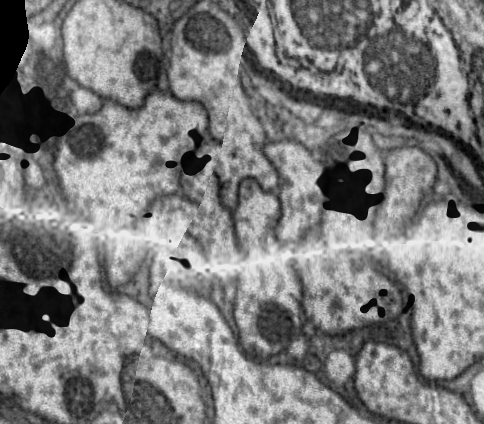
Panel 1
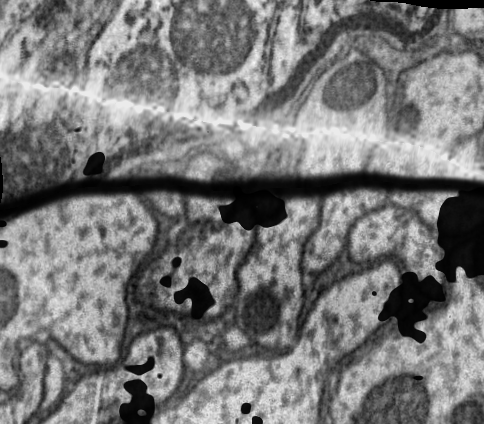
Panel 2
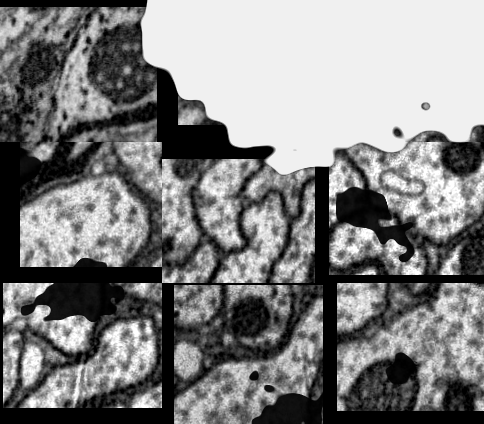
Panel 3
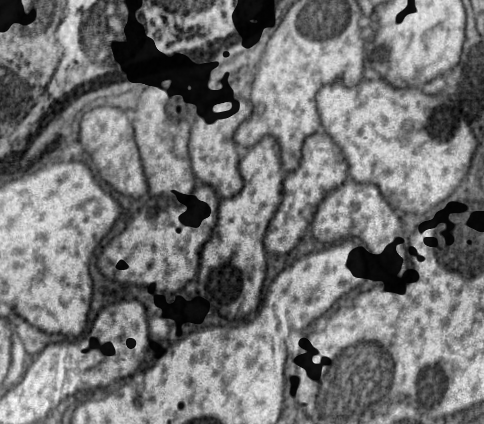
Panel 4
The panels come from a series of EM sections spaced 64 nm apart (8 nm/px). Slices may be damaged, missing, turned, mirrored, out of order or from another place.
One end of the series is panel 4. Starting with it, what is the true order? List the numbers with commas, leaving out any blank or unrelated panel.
4, 2, 1, 3

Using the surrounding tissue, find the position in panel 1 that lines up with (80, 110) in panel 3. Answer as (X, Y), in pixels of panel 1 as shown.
(448, 113)

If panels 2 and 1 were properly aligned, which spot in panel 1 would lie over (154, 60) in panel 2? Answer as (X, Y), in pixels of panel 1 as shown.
(387, 45)

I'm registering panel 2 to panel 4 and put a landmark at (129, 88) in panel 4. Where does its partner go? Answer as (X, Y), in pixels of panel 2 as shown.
(177, 154)

